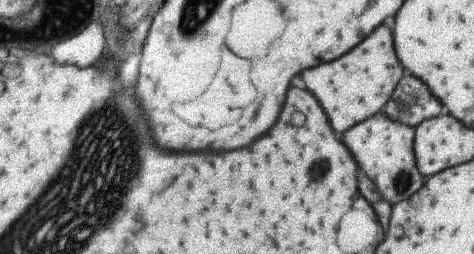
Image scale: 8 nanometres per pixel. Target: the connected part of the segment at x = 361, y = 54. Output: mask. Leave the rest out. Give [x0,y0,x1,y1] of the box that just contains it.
[301,26,403,134]

